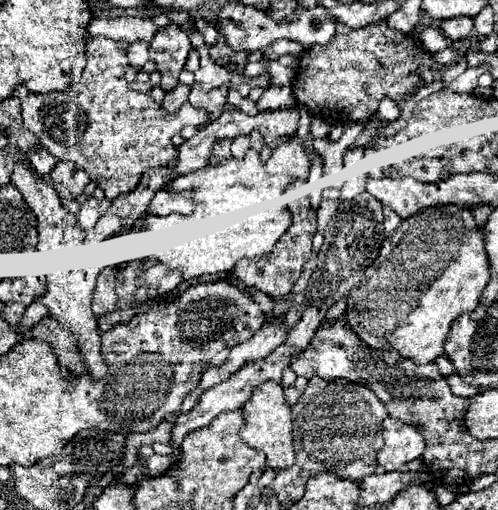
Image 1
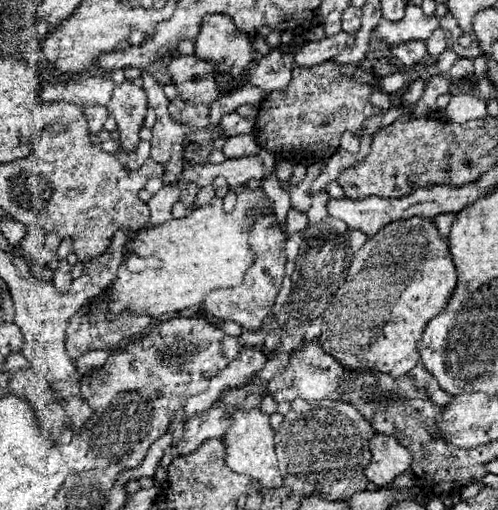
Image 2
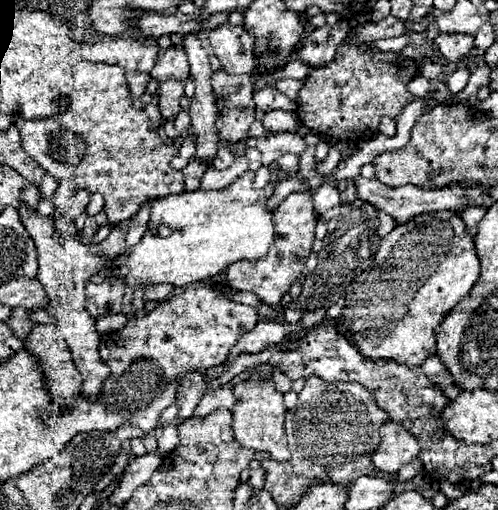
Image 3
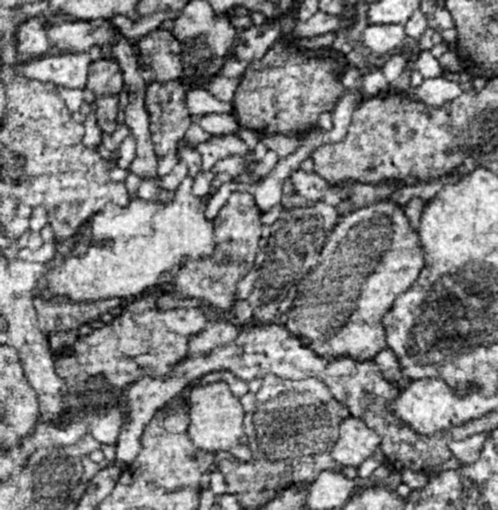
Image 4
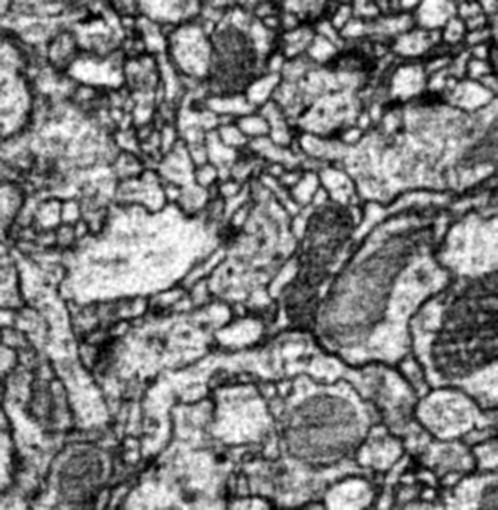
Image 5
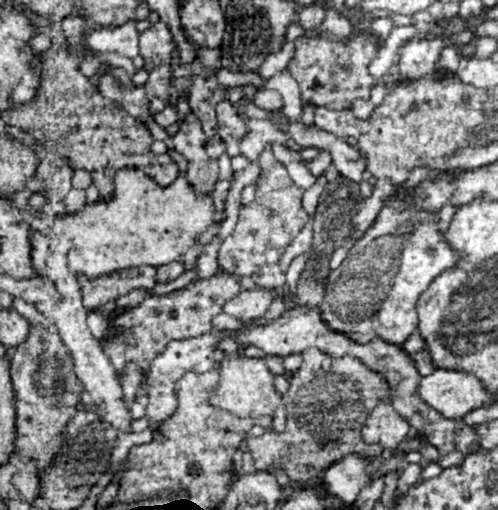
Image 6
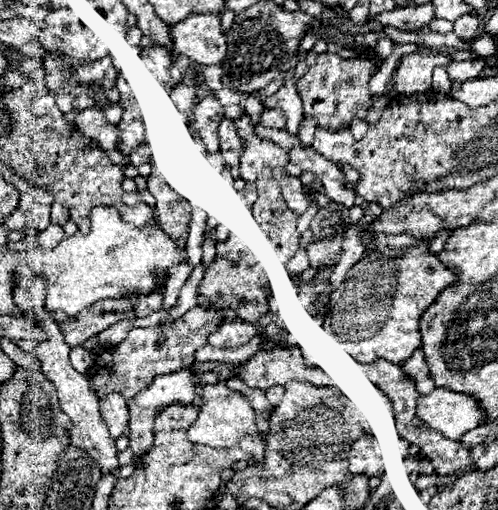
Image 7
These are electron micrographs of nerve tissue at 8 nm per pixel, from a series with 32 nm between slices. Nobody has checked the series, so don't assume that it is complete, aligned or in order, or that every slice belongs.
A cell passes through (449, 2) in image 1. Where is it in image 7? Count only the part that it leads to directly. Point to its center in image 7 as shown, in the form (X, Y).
(449, 6)

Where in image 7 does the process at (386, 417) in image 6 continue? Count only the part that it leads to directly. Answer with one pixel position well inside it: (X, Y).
(368, 457)

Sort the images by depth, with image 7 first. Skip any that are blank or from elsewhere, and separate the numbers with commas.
7, 6, 5, 4, 3, 2, 1

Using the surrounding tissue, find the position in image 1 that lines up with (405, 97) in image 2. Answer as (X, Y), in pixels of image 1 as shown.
(449, 72)

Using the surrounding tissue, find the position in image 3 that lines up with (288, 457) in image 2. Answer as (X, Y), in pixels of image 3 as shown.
(297, 435)

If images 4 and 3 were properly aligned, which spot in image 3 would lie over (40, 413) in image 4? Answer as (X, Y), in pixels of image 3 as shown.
(83, 397)

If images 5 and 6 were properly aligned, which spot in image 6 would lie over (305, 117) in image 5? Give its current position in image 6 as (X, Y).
(318, 91)

